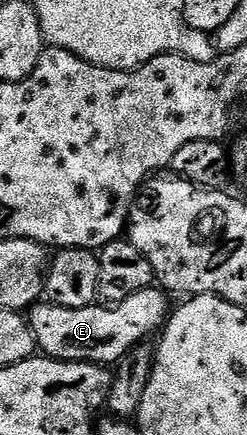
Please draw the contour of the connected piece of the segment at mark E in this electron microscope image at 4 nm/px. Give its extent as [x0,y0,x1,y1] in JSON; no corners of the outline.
[29,285,169,365]

